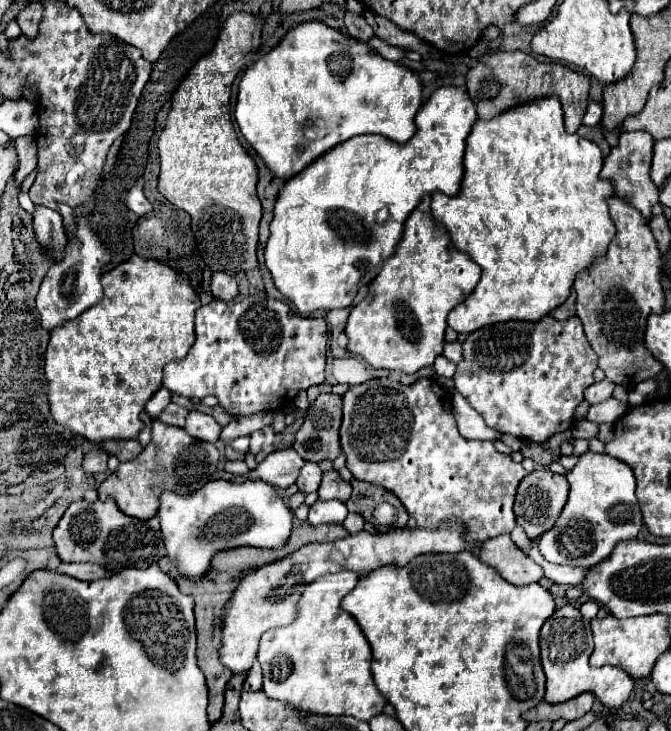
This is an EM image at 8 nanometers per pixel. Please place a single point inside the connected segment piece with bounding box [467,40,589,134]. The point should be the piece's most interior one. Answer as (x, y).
(499, 81)

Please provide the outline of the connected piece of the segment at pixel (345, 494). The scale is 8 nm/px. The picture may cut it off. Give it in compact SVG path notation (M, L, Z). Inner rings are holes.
M329 470L323 474L323 482L317 490L319 494L319 500L331 500L331 498L337 498L337 500L343 500L347 502L349 496L351 496L351 484L345 482L337 470Z

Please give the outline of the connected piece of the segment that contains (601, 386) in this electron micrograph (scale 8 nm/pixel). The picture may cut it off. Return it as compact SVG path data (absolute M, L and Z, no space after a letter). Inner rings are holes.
M607 378L601 380L601 382L595 382L595 384L591 384L591 386L587 388L587 392L585 392L585 400L587 400L589 404L603 402L603 400L611 398L613 388L615 388L615 384L613 384L611 380L607 380Z

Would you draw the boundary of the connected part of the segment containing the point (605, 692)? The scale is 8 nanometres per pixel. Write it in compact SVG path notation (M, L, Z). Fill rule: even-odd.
M565 604L543 624L541 628L541 664L547 676L547 692L545 702L561 704L583 692L591 692L599 704L609 712L619 712L631 700L633 694L633 678L621 666L603 666L591 668L589 656L593 652L593 636L589 628L589 620L585 620L573 604Z

